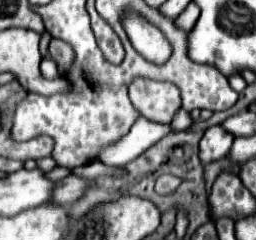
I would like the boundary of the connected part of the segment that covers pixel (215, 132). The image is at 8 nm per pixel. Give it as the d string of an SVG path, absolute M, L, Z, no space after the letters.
M211 126L199 142L199 160L201 160L201 164L205 166L209 162L225 158L231 150L231 144L233 144L231 134L227 134L221 126Z

